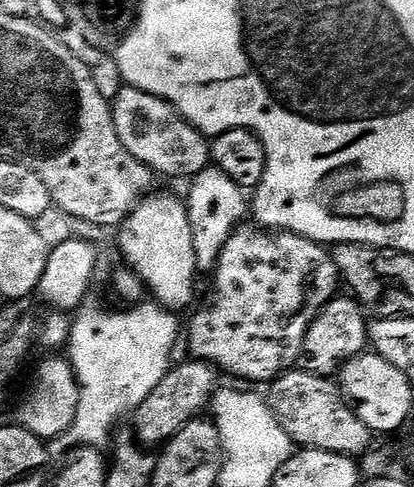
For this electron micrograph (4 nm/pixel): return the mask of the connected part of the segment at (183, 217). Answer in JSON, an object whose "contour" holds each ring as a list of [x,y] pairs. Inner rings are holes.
{"contour":[[[157,194],[143,198],[122,221],[117,231],[118,246],[126,257],[125,265],[142,281],[149,297],[167,310],[182,312],[194,298],[194,277],[200,274],[192,244],[192,224],[181,197]]]}

